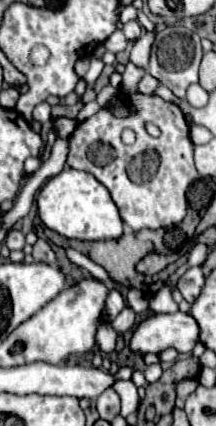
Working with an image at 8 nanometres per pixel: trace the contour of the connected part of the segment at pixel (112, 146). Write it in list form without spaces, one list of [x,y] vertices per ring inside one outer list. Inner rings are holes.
[[[134,63],[126,65],[118,95],[126,95],[124,105],[130,109],[130,115],[116,117],[110,109],[100,109],[92,117],[78,123],[70,135],[66,159],[68,167],[92,173],[110,191],[122,221],[132,231],[178,225],[186,217],[186,191],[198,177],[192,159],[194,145],[188,139],[184,113],[176,103],[168,103],[158,95],[142,95],[138,91],[142,75],[146,75],[142,67],[134,67]],[[148,123],[158,127],[158,137],[146,131]],[[124,129],[132,129],[136,133],[136,141],[132,145],[122,143],[120,135]]]

